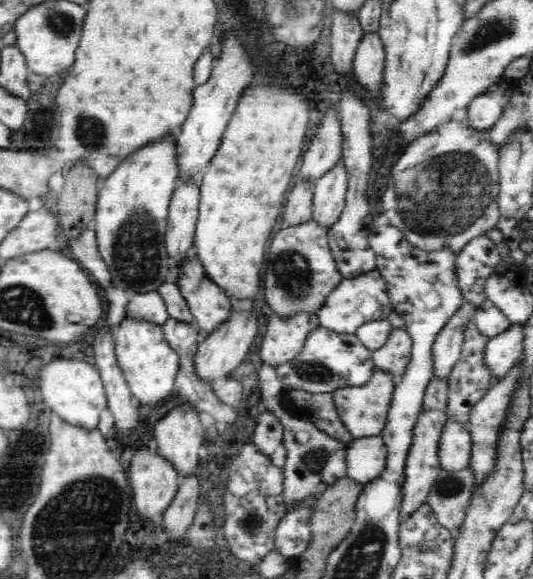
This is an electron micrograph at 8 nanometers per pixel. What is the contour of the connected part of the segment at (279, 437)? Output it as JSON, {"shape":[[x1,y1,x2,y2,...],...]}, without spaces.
{"shape":[[268,410,261,413,254,431,251,443,254,443,263,455,274,459,274,453,276,453,278,447,282,447,284,455,286,455,287,450,283,443,285,430,278,416]]}

